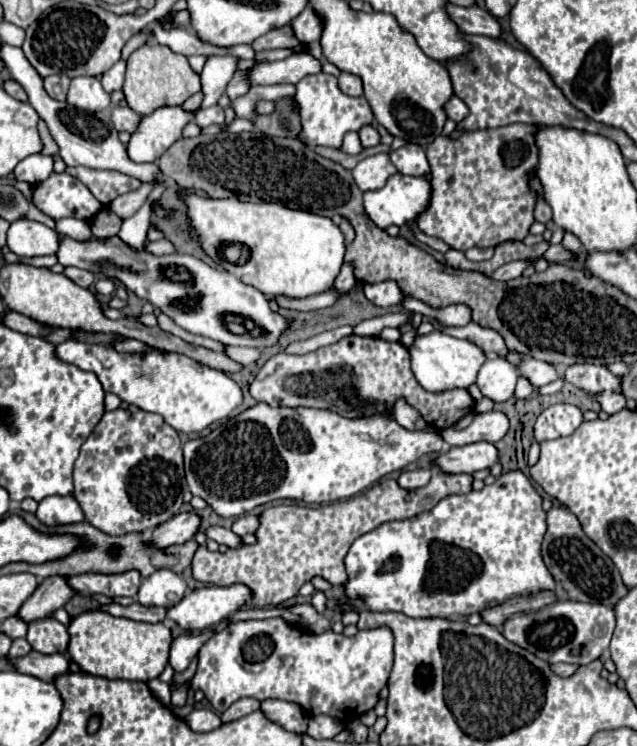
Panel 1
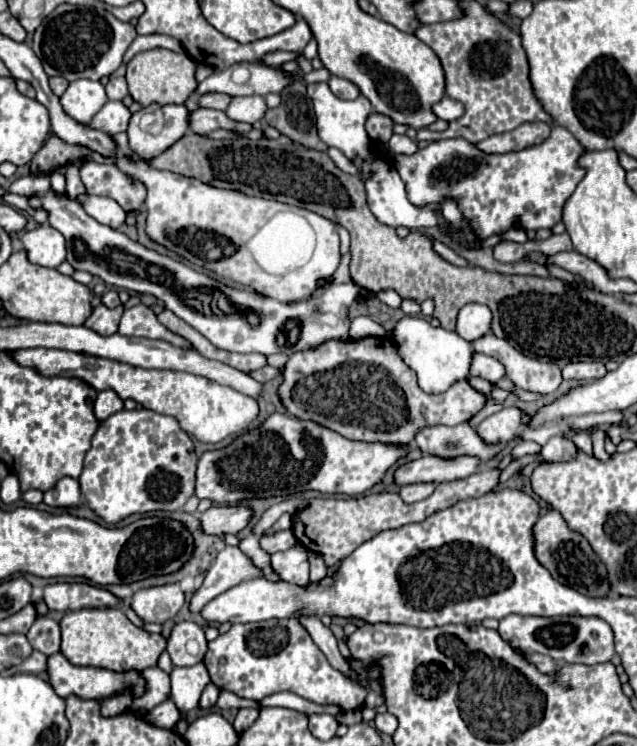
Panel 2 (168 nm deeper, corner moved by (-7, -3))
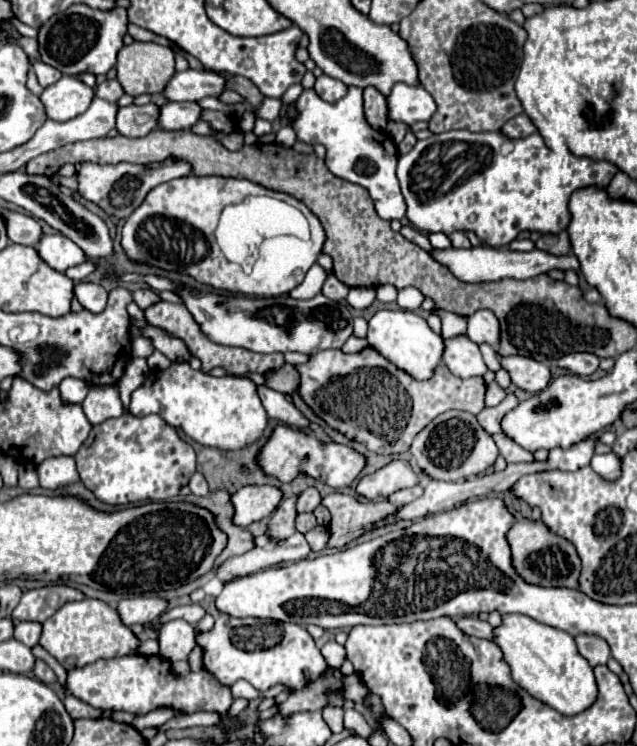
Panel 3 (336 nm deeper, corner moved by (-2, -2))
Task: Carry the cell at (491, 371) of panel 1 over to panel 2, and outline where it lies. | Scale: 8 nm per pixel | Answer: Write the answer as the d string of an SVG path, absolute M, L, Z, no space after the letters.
M473 352L471 356L471 374L469 378L485 378L485 380L501 380L505 376L505 366L497 360L497 358L491 358L487 354L479 354L479 352Z

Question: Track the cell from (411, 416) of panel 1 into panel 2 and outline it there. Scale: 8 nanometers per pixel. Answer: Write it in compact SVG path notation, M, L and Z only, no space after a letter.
M461 422L457 426L421 428L415 436L415 444L423 454L435 454L439 458L475 456L481 462L493 460L507 446L507 444L485 444L469 422Z

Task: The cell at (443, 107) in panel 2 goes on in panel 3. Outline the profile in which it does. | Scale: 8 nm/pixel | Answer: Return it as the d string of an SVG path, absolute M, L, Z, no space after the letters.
M394 85L394 93L388 97L388 117L412 125L416 121L428 121L436 113L436 101L422 87L410 89L410 85Z

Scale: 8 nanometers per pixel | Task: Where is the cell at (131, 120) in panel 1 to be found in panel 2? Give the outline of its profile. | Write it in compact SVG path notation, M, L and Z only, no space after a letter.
M109 100L95 114L95 118L91 118L91 122L85 122L83 126L91 126L91 128L103 130L107 134L117 134L117 132L125 132L127 130L129 118L131 118L131 112L129 112L129 108L123 102Z

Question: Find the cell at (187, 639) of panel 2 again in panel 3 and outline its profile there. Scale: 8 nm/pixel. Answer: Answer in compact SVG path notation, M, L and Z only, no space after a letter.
M174 619L162 625L160 629L160 657L174 661L186 661L196 647L194 627L184 619Z

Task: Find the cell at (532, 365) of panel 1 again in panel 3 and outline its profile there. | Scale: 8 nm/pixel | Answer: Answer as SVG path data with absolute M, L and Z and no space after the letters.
M498 353L498 359L500 365L510 373L512 383L524 391L540 393L542 389L546 389L546 385L552 379L550 369L544 363L534 361L530 357L518 357L518 355L504 357Z

